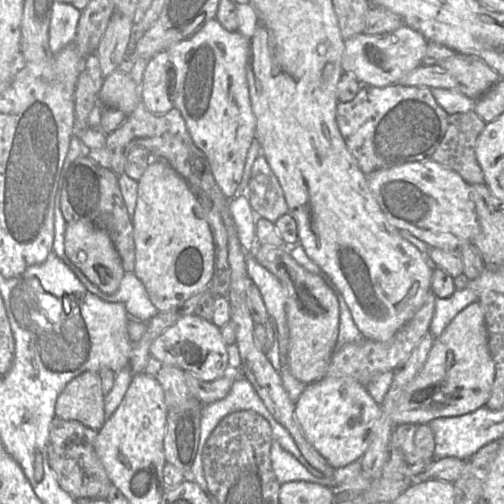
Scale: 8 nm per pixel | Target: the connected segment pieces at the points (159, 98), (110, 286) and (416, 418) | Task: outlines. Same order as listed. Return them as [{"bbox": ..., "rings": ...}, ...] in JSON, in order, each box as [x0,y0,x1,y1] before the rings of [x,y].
[{"bbox":[141,51,174,115],"rings":[[[161,51],[147,63],[141,83],[141,100],[153,115],[164,115],[174,108],[170,85],[174,79],[167,51]]]},{"bbox":[64,220,125,295],"rings":[[[88,220],[67,223],[64,251],[69,261],[100,291],[107,295],[117,291],[125,271],[121,258],[106,231]]]},{"bbox":[391,301,495,426],"rings":[[[475,301],[458,313],[443,333],[435,338],[425,363],[406,386],[391,413],[393,426],[403,423],[428,424],[436,418],[455,417],[477,410],[489,399],[494,378],[495,364],[488,346],[484,311],[480,303]]]}]

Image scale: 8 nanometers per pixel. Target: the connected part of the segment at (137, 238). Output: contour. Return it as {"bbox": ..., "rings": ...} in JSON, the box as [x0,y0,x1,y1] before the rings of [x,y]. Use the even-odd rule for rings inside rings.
{"bbox":[132,160,215,312],"rings":[[[151,160],[138,180],[138,196],[132,217],[135,266],[132,272],[144,285],[158,310],[168,312],[192,296],[208,289],[215,266],[215,245],[212,231],[196,194],[187,182],[163,160]]]}

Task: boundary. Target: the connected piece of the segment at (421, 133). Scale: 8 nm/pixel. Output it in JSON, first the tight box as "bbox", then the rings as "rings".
{"bbox":[336,84,449,176],"rings":[[[392,84],[385,87],[362,85],[349,102],[338,102],[336,121],[347,148],[365,176],[407,162],[430,159],[448,127],[449,115],[436,102],[429,87]]]}

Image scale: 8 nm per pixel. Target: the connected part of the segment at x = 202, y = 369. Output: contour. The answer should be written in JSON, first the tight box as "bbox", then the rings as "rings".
{"bbox":[150,315,228,381],"rings":[[[189,315],[181,318],[156,338],[150,346],[150,354],[165,364],[192,373],[200,380],[213,381],[222,377],[228,367],[227,347],[220,328],[211,321]]]}

